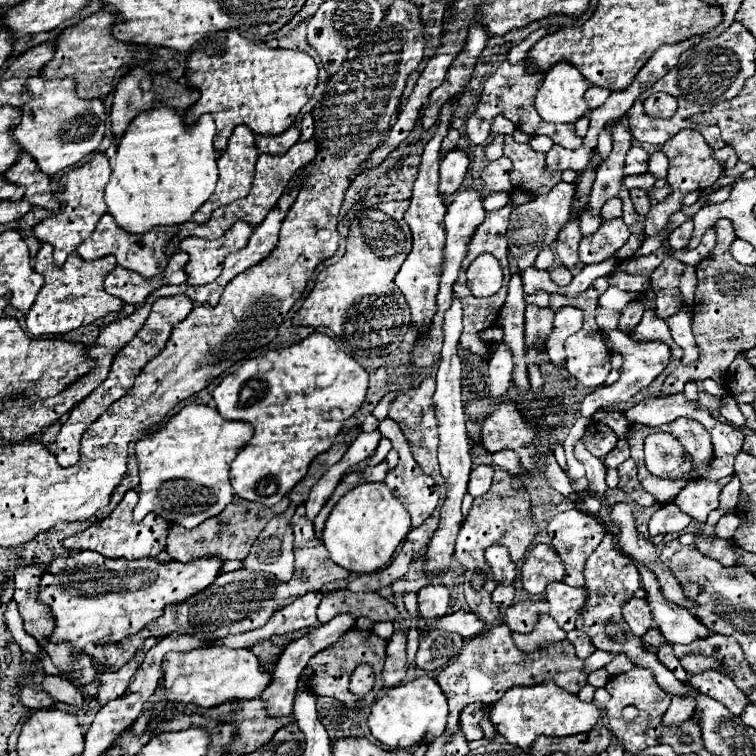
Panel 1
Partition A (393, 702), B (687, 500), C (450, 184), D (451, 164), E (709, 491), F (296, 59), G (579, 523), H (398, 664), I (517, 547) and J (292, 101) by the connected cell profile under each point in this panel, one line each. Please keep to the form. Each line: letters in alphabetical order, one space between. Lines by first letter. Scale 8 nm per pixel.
A
B E
C D
F J
G
H
I

